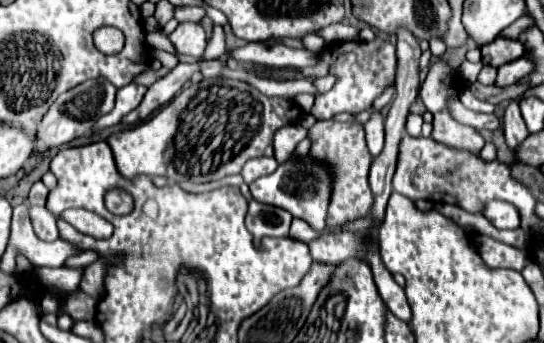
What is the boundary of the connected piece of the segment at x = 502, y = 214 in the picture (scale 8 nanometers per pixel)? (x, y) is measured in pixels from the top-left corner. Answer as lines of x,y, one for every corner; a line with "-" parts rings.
493,200
493,202
487,204
483,214
499,230
515,230
515,228
519,228
519,212
509,202

